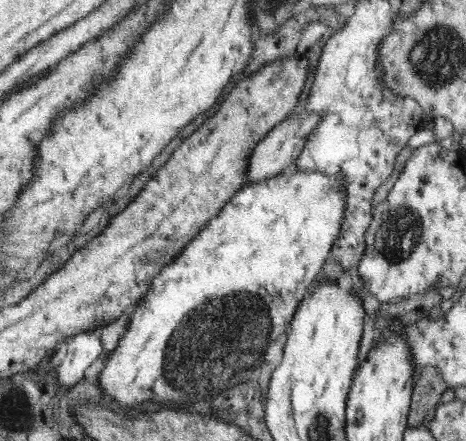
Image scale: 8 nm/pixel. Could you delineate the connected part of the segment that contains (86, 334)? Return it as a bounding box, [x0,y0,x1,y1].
[55,327,105,389]

